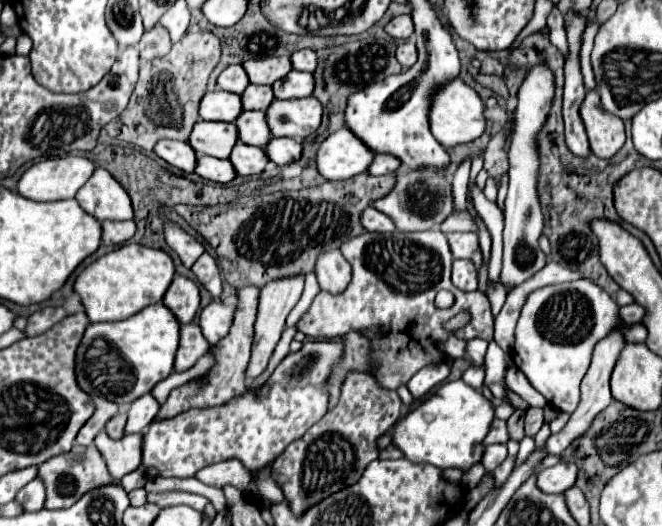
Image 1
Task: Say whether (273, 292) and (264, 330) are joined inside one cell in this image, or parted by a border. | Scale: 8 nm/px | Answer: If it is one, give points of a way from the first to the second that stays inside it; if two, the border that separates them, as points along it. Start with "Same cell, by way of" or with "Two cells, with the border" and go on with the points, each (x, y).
Same cell, by way of (275, 311)

